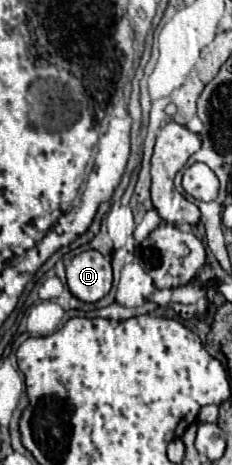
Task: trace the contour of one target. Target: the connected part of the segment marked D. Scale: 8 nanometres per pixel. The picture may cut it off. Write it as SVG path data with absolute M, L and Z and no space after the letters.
M96 250L82 252L66 266L68 290L82 302L98 302L110 292L112 266Z

